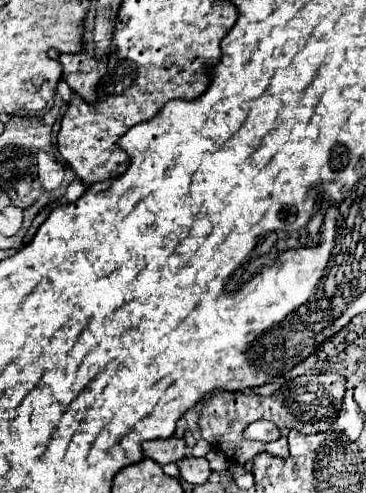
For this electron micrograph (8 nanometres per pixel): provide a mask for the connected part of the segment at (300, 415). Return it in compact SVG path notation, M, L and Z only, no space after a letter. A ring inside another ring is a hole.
M306 374L290 380L286 386L276 390L272 396L258 394L242 394L242 392L220 392L206 396L206 404L200 412L200 430L202 438L208 440L214 448L222 450L232 462L246 464L260 452L268 452L272 456L286 458L288 454L288 432L298 430L300 434L318 434L332 428L336 422L342 398L346 392L346 378L340 374ZM254 420L270 420L278 426L280 438L276 442L254 442L242 436L242 430Z

